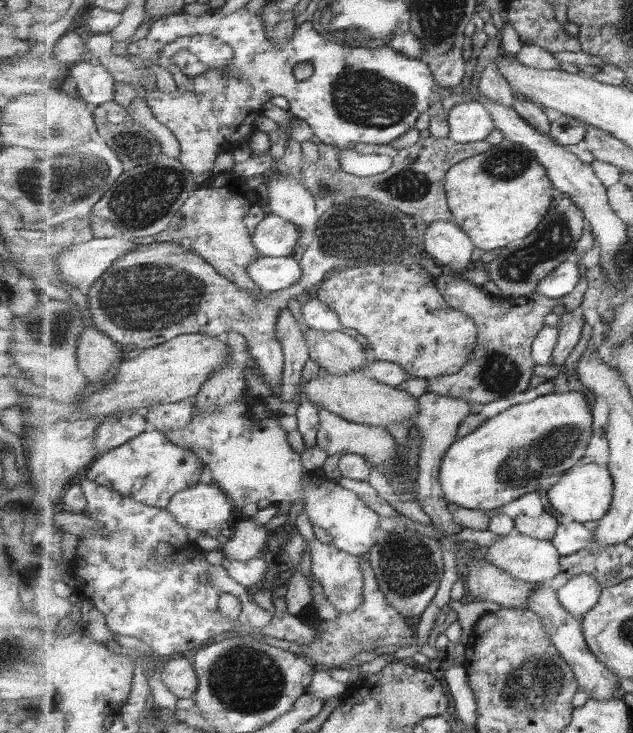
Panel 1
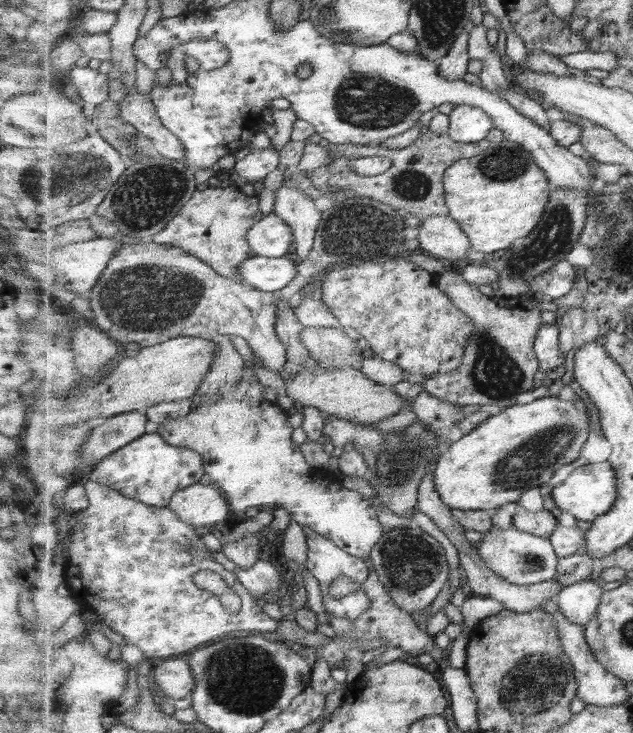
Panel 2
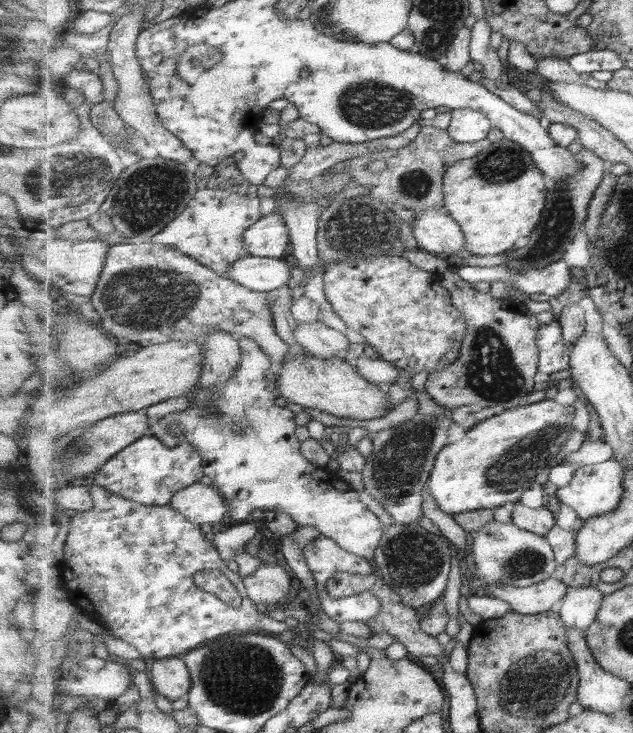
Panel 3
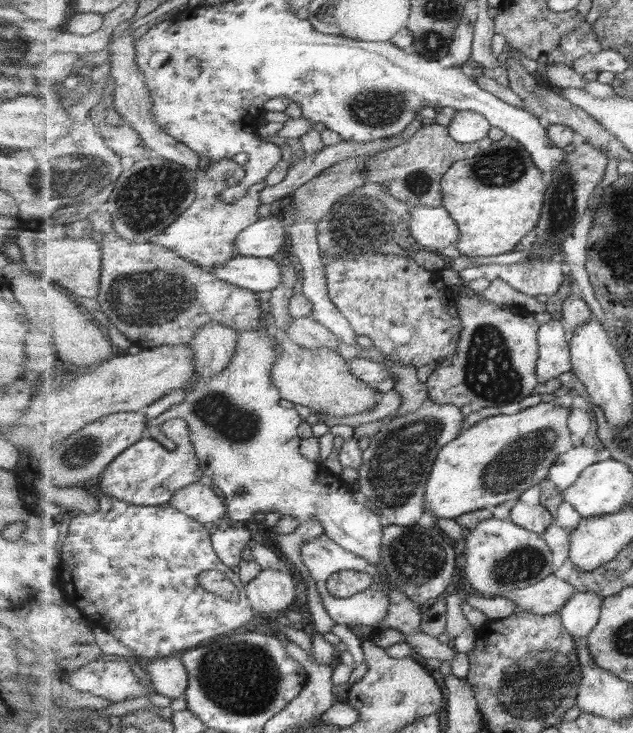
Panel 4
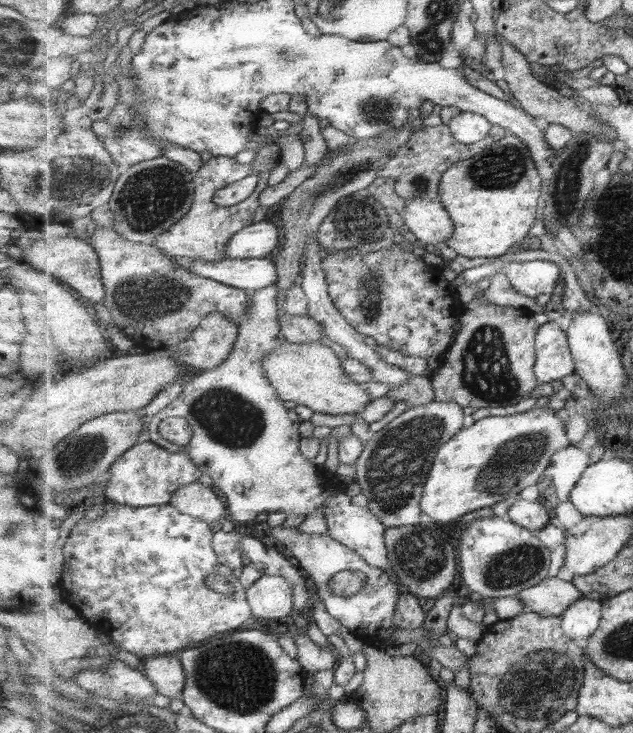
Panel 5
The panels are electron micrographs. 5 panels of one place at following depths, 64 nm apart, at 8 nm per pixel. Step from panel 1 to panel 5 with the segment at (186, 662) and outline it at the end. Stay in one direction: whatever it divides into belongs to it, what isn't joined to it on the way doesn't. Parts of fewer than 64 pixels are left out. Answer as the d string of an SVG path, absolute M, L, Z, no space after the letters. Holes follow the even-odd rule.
M161 655L144 658L143 672L155 683L157 692L181 698L187 682L187 674L182 659L176 655Z

